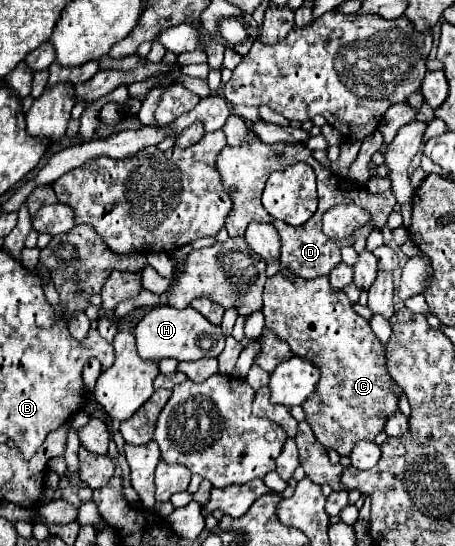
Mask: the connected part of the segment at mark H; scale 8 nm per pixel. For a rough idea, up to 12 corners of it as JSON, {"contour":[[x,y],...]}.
{"contour":[[153,307],[137,323],[139,357],[195,361],[225,347],[193,307]]}

